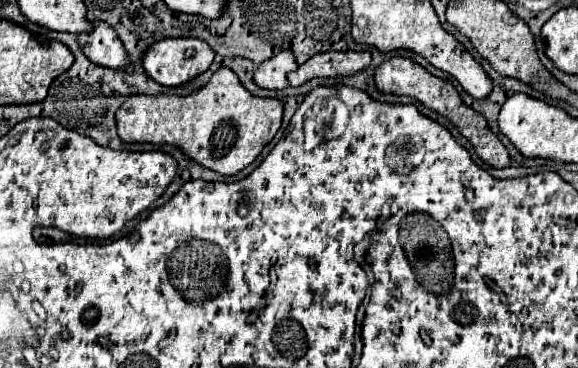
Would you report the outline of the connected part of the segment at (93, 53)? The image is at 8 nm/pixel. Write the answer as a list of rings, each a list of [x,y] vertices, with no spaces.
[[[94,20],[90,34],[78,34],[78,44],[86,54],[86,58],[98,66],[118,70],[124,70],[128,66],[126,50],[120,38],[114,34],[112,26],[106,26],[106,22]]]

